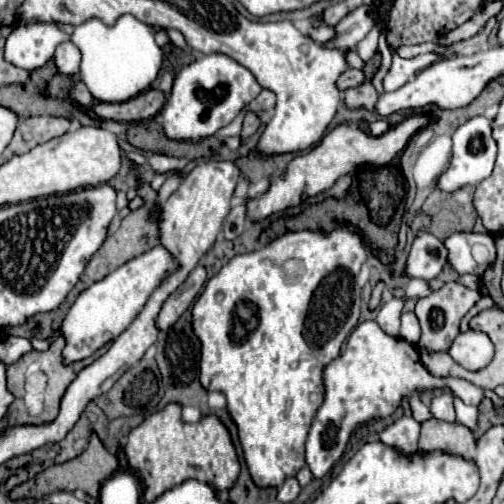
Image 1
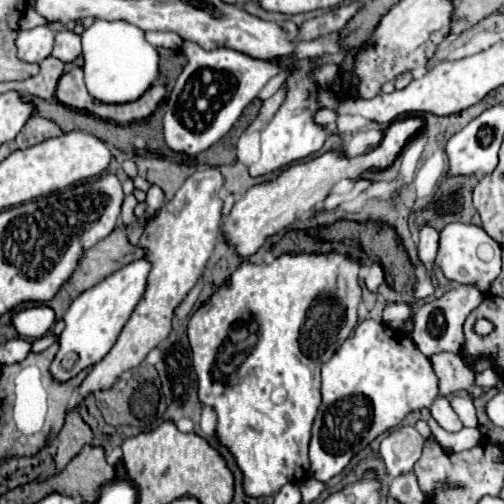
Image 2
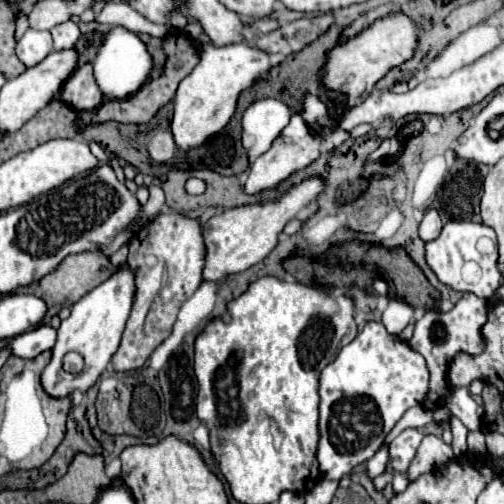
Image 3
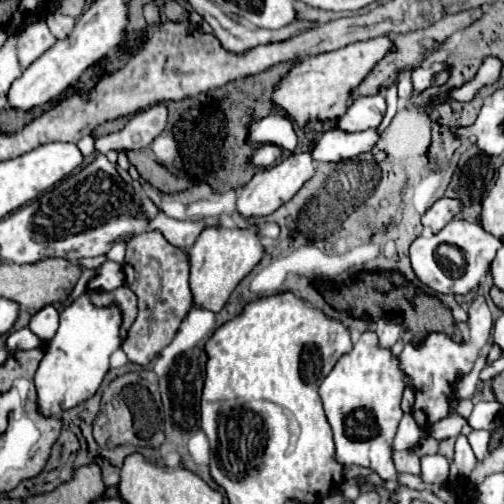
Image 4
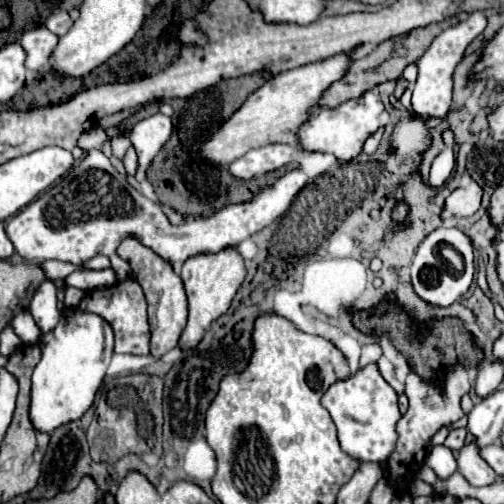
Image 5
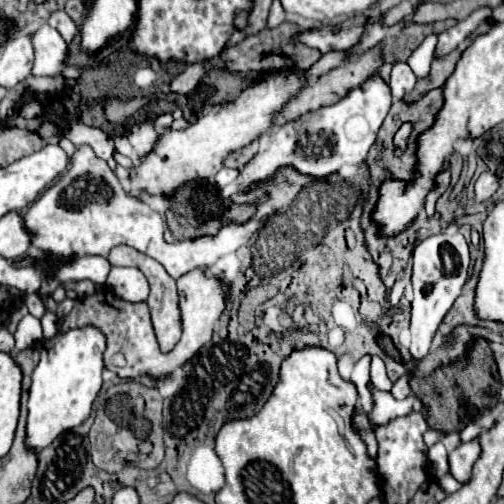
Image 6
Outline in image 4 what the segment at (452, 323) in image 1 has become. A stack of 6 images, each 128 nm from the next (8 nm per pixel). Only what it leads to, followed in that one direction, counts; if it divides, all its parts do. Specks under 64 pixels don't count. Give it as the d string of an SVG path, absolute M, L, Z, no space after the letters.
M476 296L474 302L470 304L468 310L468 328L470 328L470 342L464 344L456 344L454 340L450 340L444 334L430 334L422 344L406 344L402 354L400 354L400 370L410 378L414 394L416 394L416 402L412 406L412 416L416 420L416 424L420 424L420 428L424 428L424 424L432 426L434 422L446 418L450 414L450 396L454 392L454 380L456 376L468 374L480 354L480 350L486 346L490 332L492 332L492 316L490 316L490 308L486 304L486 300L482 296Z

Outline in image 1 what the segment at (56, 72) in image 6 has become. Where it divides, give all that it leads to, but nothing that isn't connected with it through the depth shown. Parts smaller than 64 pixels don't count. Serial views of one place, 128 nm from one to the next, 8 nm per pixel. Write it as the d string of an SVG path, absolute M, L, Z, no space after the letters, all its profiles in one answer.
M28 24L18 26L6 40L6 60L24 70L36 70L44 66L52 56L54 48L68 40L70 34L60 30L56 24Z

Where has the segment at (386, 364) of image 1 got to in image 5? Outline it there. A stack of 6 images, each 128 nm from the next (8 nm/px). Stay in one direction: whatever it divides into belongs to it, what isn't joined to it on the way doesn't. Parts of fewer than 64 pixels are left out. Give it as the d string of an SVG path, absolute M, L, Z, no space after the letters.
M376 364L354 372L348 380L340 380L328 388L322 396L322 406L330 412L336 428L338 440L346 454L358 458L360 462L378 462L386 466L386 458L396 442L396 394L380 380Z

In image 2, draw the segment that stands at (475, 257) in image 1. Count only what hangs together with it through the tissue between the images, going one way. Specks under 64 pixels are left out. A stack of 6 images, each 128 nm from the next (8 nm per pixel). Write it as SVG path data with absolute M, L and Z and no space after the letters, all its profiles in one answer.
M454 222L444 226L444 230L440 232L436 268L440 268L448 280L454 280L464 286L480 288L482 294L488 294L488 284L492 284L492 280L496 280L496 276L500 274L500 264L502 264L500 254L502 254L502 248L498 246L496 240L492 240L484 232L484 228L474 224Z

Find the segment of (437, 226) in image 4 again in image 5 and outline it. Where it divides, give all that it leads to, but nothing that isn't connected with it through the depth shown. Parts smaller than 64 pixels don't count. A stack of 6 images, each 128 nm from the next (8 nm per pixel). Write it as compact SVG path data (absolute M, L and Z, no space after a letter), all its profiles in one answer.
M464 178L462 186L456 188L446 198L446 208L442 212L442 218L450 218L450 216L472 216L480 208L482 194L484 194L484 190L480 188L480 184L476 184L474 180L466 180Z

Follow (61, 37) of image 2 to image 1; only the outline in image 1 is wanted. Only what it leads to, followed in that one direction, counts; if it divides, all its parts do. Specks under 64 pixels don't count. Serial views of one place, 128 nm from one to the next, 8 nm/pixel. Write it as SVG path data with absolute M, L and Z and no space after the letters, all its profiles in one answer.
M66 40L66 42L58 44L54 60L56 60L58 72L62 72L62 74L76 74L78 66L80 66L80 50L70 40Z

